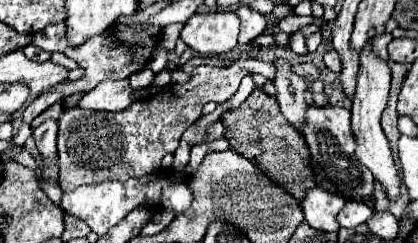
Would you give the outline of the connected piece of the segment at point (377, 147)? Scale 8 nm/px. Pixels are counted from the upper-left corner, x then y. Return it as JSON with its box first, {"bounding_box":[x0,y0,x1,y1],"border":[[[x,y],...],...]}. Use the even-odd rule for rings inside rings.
{"bounding_box":[352,34,402,200],"border":[[[374,34],[370,36],[370,42],[366,42],[366,46],[360,52],[360,72],[358,72],[358,84],[356,84],[356,92],[354,92],[354,100],[352,100],[352,134],[356,138],[356,156],[358,160],[372,170],[374,178],[384,186],[384,192],[388,198],[398,200],[400,196],[400,188],[402,188],[402,178],[400,178],[400,170],[394,162],[392,156],[392,148],[390,142],[380,126],[380,116],[386,108],[388,102],[388,94],[390,94],[390,66],[386,60],[378,58],[372,50],[372,40]]]}

